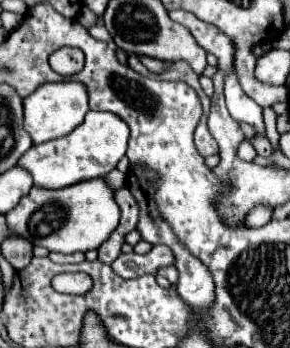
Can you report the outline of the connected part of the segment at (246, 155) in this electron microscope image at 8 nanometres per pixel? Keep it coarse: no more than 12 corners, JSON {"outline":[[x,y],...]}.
{"outline":[[243,139],[237,147],[237,157],[251,161],[255,153],[251,141]]}

